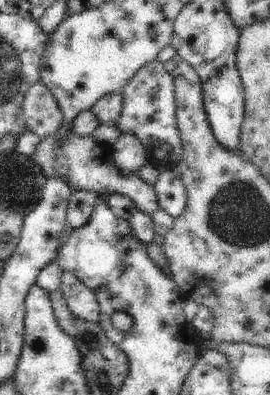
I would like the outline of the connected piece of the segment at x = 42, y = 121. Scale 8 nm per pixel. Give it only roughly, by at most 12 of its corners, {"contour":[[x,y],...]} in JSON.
{"contour":[[38,82],[26,93],[21,120],[44,138],[58,132],[64,114]]}

